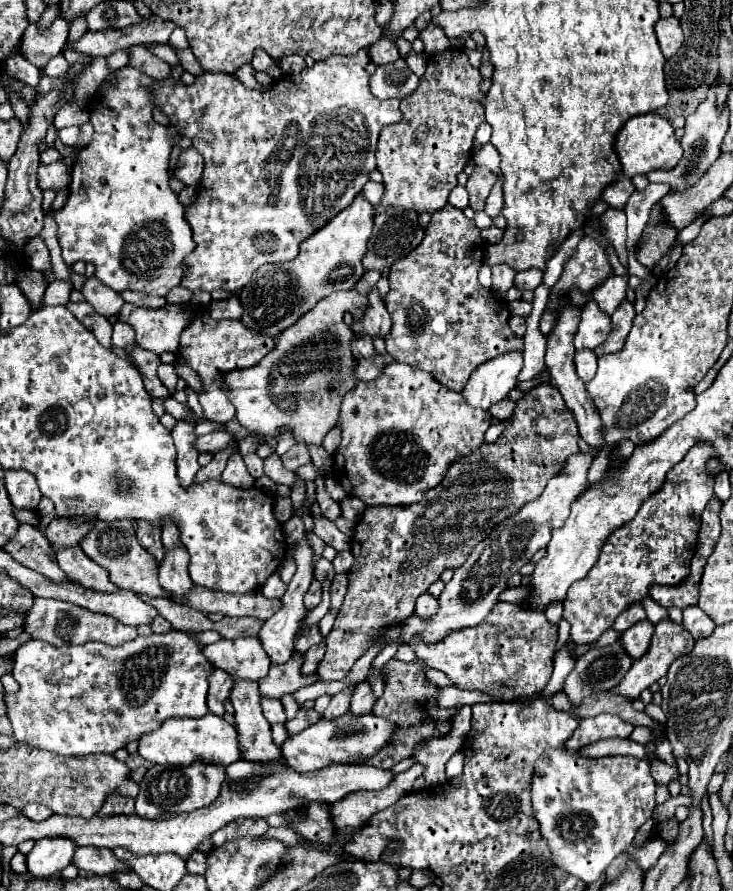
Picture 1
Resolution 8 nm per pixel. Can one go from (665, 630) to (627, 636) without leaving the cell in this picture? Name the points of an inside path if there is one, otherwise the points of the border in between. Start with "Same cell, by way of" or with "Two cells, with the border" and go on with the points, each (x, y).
Two cells, with the border (633, 660), (643, 657), (644, 653), (646, 653), (646, 651), (649, 649), (651, 638), (654, 634), (655, 626)

